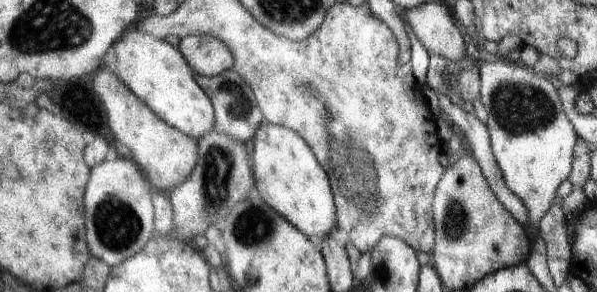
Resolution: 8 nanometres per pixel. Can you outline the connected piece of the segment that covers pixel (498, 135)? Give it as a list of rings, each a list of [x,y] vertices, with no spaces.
[[[504,58],[494,62],[478,59],[478,71],[481,83],[480,97],[488,112],[486,125],[496,164],[508,189],[522,201],[522,205],[528,209],[531,221],[537,225],[549,211],[560,185],[569,179],[573,150],[579,136],[565,115],[551,77],[538,74],[521,62],[514,64]]]

